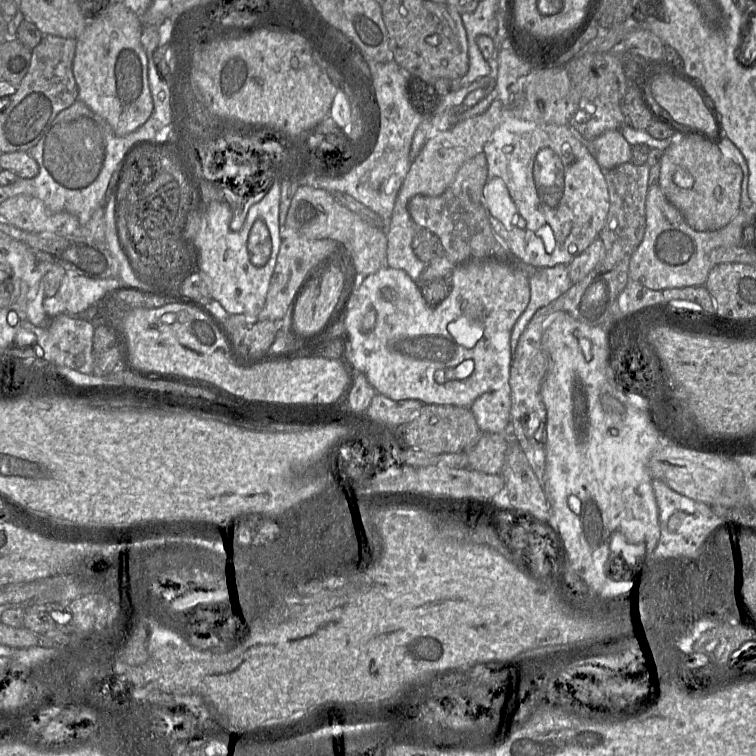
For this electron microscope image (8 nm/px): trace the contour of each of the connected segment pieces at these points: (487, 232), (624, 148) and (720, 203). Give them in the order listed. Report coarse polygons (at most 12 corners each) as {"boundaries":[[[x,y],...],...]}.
{"boundaries":[[[480,153],[443,194],[413,196],[417,226],[438,236],[455,265],[518,259],[490,224]],[[619,129],[594,139],[603,170],[631,161],[632,146]],[[674,134],[658,185],[697,231],[740,210],[741,168]]]}

